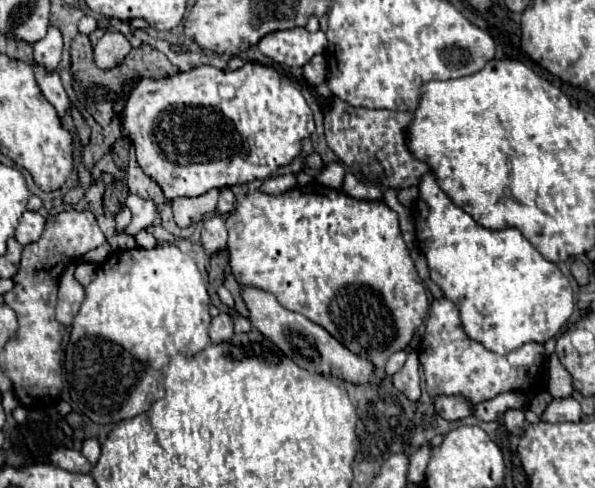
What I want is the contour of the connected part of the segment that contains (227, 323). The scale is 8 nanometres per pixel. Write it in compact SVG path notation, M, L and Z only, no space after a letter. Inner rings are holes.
M227 313L213 317L209 337L211 337L211 343L223 343L223 341L229 341L233 337L233 321Z

